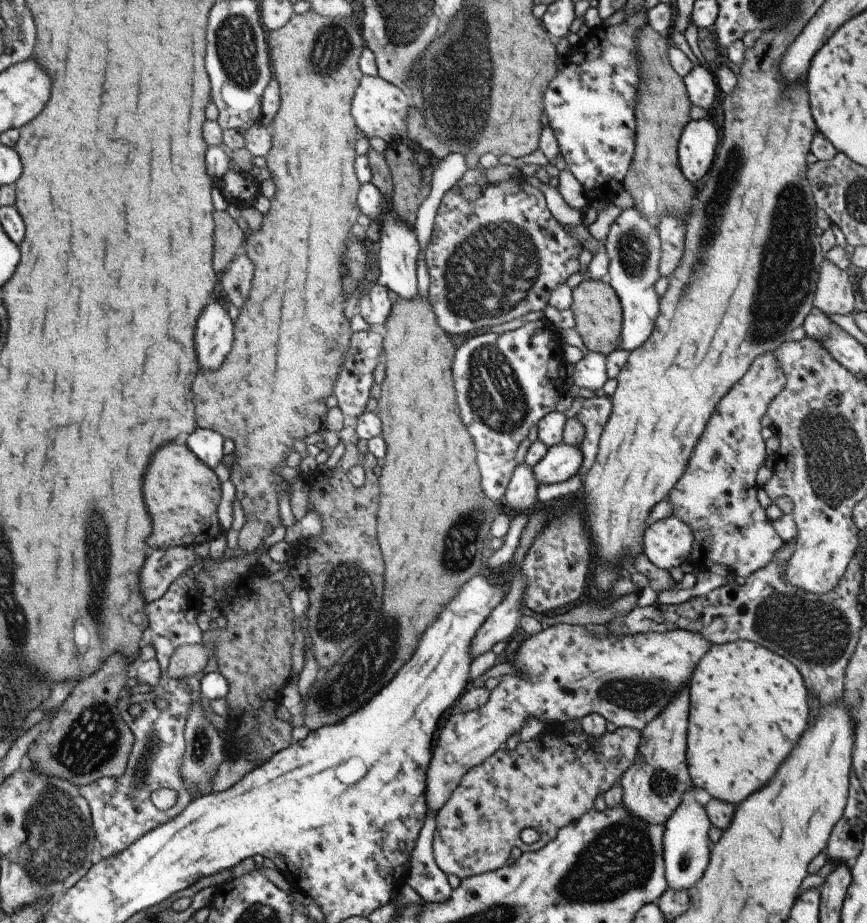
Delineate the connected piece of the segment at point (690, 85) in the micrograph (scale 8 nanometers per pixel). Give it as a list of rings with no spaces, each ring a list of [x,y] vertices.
[[[700,65],[693,66],[682,78],[691,105],[707,110],[715,100],[716,82],[714,74]]]

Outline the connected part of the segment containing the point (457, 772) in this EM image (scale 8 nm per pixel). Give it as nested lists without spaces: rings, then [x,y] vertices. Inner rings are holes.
[[[555,624],[527,637],[517,648],[515,659],[511,662],[516,673],[507,673],[497,678],[497,686],[490,691],[481,708],[453,714],[441,728],[426,770],[426,812],[439,811],[461,776],[498,749],[504,748],[506,740],[520,732],[527,718],[536,718],[545,725],[549,722],[563,724],[567,720],[580,720],[588,714],[597,713],[616,727],[639,731],[658,715],[681,687],[688,688],[688,678],[693,668],[710,646],[700,635],[682,629],[617,637],[607,635],[601,624]]]

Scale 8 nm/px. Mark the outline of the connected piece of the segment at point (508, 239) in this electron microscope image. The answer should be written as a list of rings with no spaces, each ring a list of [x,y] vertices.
[[[514,172],[496,183],[490,183],[482,188],[481,196],[473,202],[468,202],[461,197],[457,187],[452,187],[442,198],[434,217],[433,231],[429,238],[425,250],[425,264],[429,274],[428,304],[432,309],[436,319],[436,324],[441,331],[450,336],[461,336],[468,334],[473,330],[495,326],[504,322],[511,321],[521,317],[531,311],[542,311],[548,304],[549,292],[556,288],[560,283],[565,283],[570,274],[578,272],[577,256],[580,254],[582,246],[575,240],[565,234],[561,224],[557,223],[546,208],[543,194],[525,182],[525,180]]]

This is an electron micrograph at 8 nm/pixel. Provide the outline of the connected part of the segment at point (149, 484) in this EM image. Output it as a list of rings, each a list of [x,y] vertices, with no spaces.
[[[165,444],[155,454],[155,462],[145,472],[143,480],[143,500],[149,506],[151,516],[151,536],[147,544],[151,548],[165,546],[193,547],[209,543],[222,534],[216,516],[216,507],[220,500],[220,482],[213,469],[199,461],[183,444]]]

